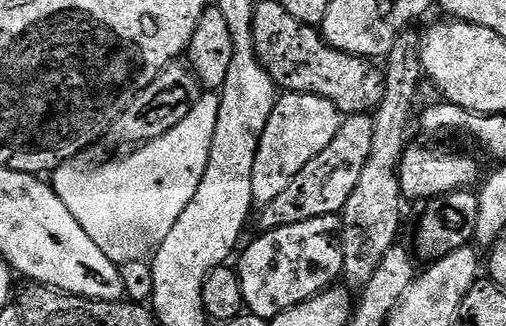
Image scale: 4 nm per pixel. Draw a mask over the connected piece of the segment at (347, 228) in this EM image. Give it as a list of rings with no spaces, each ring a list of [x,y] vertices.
[[[413,30],[402,32],[394,44],[389,56],[383,64],[383,75],[385,78],[385,93],[381,103],[375,109],[373,121],[373,145],[371,154],[367,158],[367,166],[363,166],[363,174],[359,174],[359,183],[355,190],[351,190],[351,198],[347,198],[347,206],[341,217],[341,245],[343,246],[343,273],[344,279],[354,280],[357,286],[364,286],[368,280],[379,270],[379,262],[398,243],[397,235],[401,232],[401,178],[399,169],[401,167],[401,155],[407,147],[405,135],[409,132],[409,115],[413,112],[413,103],[417,100],[417,87],[423,82],[423,71],[421,66],[421,53],[419,51],[419,36]]]

